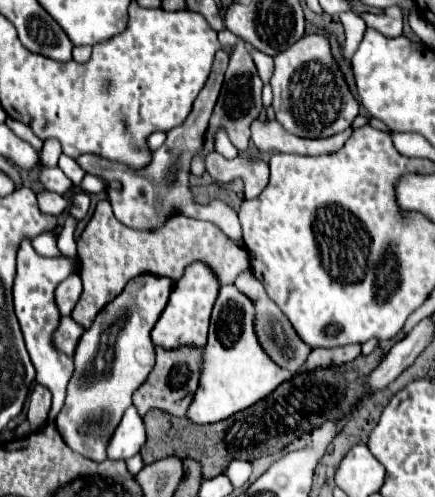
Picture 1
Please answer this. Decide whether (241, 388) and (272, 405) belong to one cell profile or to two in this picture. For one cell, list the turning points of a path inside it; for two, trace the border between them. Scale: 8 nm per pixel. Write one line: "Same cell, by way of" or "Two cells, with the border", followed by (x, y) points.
Two cells, with the border (200, 424), (214, 424), (229, 418), (229, 416), (241, 410), (246, 410), (249, 406), (269, 396), (285, 380), (290, 380), (290, 377), (294, 375)

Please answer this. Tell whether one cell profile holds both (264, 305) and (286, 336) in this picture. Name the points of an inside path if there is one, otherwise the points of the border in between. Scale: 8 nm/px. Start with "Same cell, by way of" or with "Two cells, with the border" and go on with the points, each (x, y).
Same cell, by way of (285, 337)

